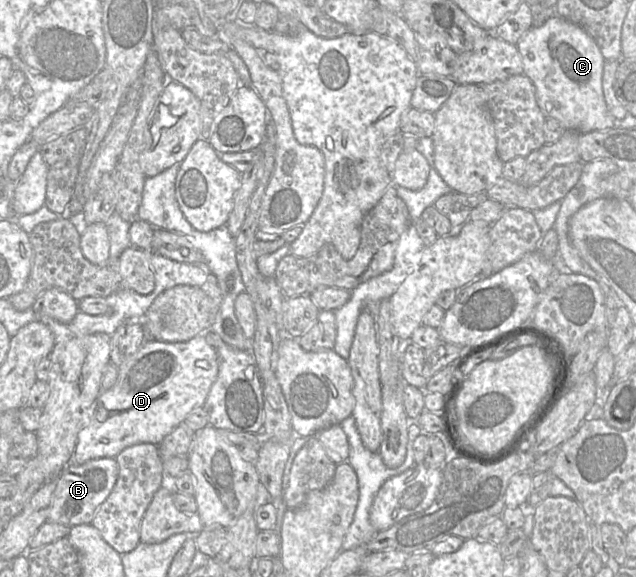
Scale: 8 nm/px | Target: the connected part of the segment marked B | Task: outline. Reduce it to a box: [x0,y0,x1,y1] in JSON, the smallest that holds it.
[48,458,118,527]

